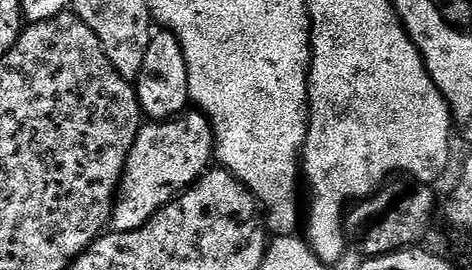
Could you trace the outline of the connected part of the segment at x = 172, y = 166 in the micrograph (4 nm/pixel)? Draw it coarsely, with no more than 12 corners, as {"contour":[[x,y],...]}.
{"contour":[[200,110],[142,123],[109,228],[139,230],[208,172]]}

